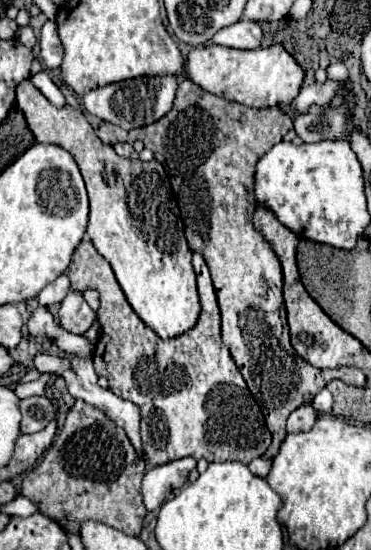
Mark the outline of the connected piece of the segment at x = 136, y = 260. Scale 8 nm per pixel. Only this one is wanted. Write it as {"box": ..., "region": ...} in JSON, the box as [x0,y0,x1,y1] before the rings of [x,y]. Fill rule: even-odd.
{"box":[17,80,201,338],"region":[[[29,80],[17,86],[17,106],[25,114],[27,126],[37,142],[57,144],[75,158],[87,184],[91,206],[87,234],[97,252],[111,264],[135,314],[159,338],[175,338],[193,328],[201,306],[191,266],[191,250],[163,166],[157,160],[141,162],[115,154],[113,146],[97,138],[81,110],[69,104],[61,108],[53,106]]]}

